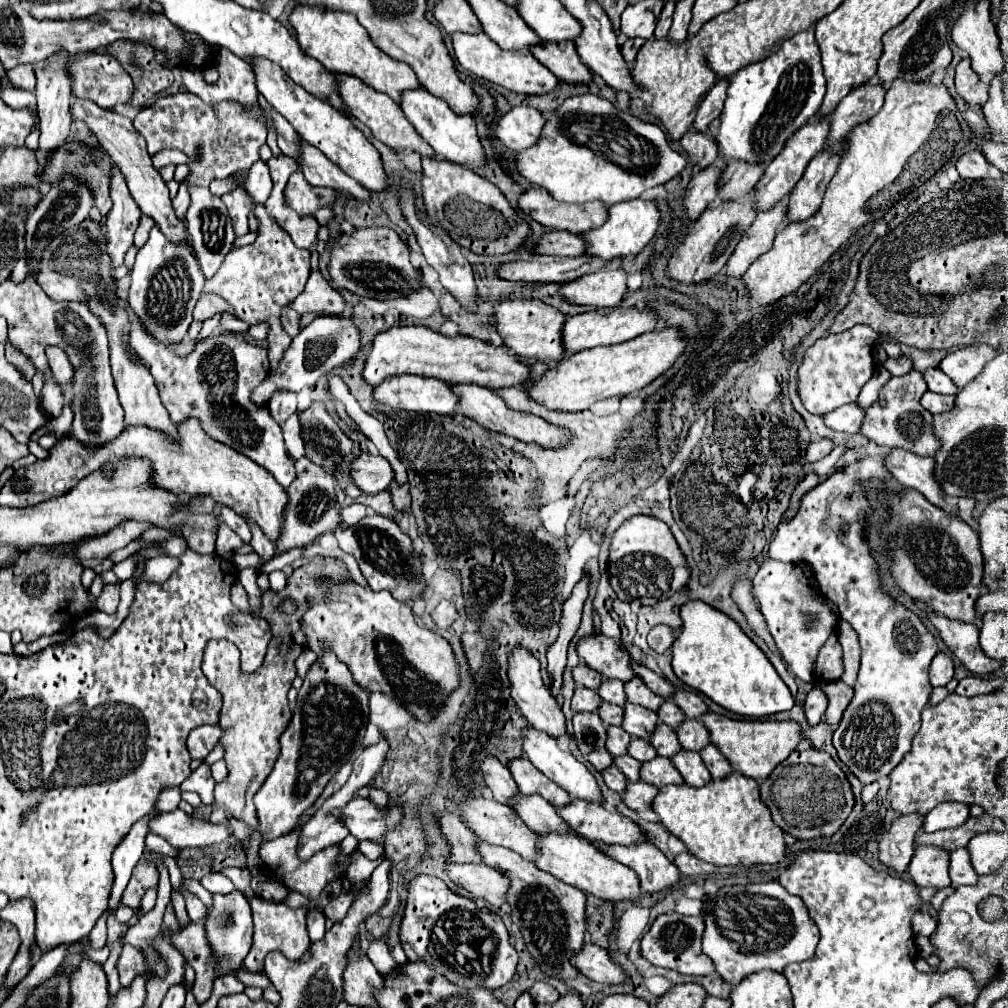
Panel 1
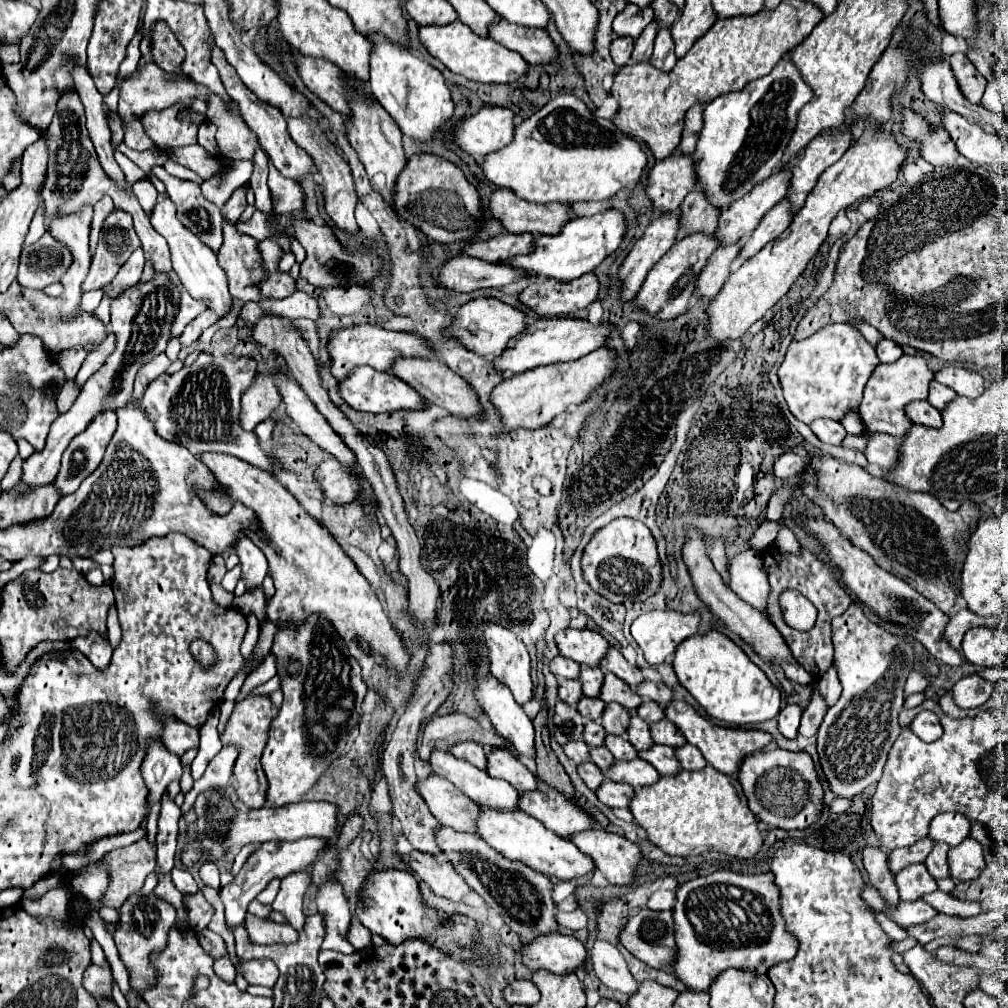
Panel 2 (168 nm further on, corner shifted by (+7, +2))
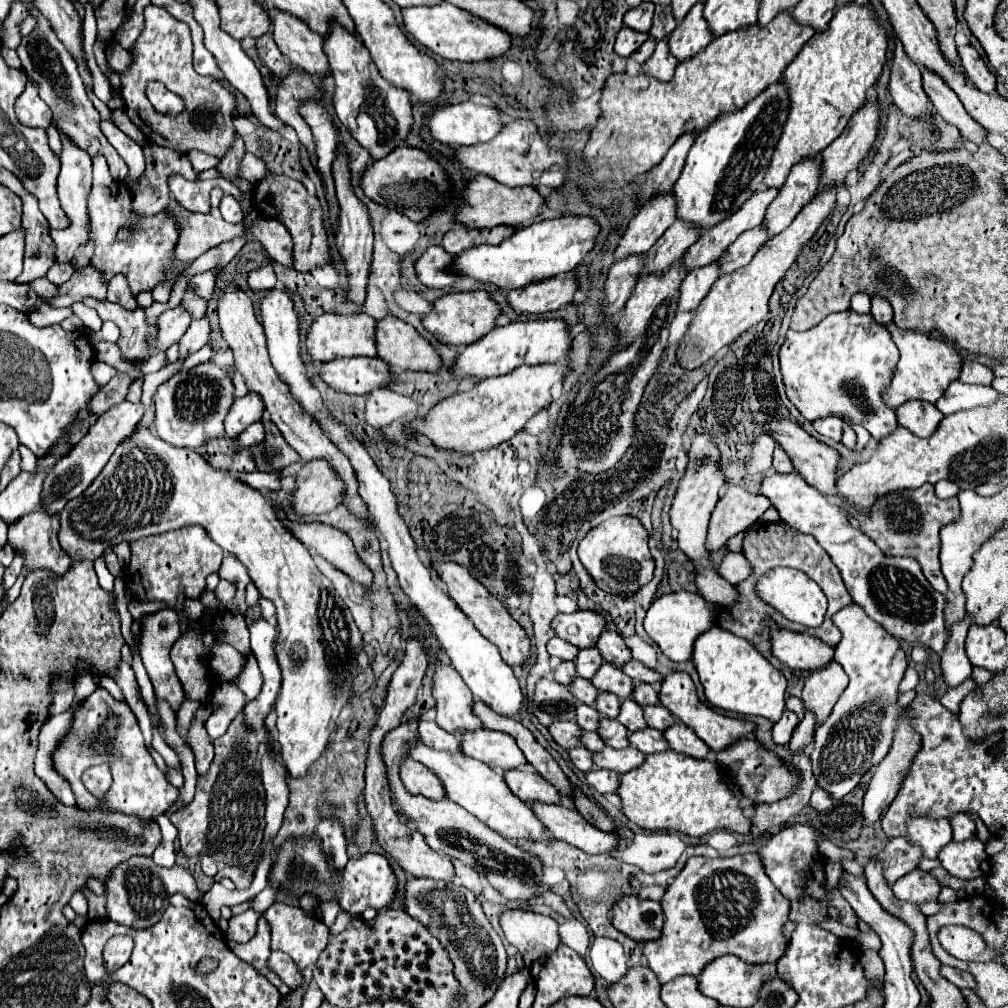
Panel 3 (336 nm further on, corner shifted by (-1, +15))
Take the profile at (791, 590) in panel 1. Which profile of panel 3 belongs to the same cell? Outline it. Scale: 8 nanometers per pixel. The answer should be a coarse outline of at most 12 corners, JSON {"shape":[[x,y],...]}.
{"shape":[[727,553],[717,571],[733,585],[753,567],[743,553]]}

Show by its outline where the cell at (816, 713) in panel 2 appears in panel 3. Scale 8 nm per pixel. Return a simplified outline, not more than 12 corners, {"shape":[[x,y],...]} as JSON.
{"shape":[[805,711],[789,741],[791,751],[803,751],[813,741],[815,713]]}

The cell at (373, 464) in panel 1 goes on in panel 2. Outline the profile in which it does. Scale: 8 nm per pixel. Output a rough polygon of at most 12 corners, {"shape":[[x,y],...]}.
{"shape":[[335,458],[313,476],[325,498],[343,506],[355,500],[357,482]]}

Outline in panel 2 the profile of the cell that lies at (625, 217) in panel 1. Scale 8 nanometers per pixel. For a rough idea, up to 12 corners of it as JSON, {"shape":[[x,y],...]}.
{"shape":[[623,214],[573,218],[503,264],[569,282],[619,248]]}

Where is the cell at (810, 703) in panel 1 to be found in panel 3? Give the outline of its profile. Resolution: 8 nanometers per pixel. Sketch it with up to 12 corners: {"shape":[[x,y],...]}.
{"shape":[[785,709],[773,727],[775,743],[787,743],[799,717]]}

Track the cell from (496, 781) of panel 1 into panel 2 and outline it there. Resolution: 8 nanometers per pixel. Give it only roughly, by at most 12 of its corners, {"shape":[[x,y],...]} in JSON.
{"shape":[[471,740],[451,746],[449,752],[485,770],[483,746]]}

